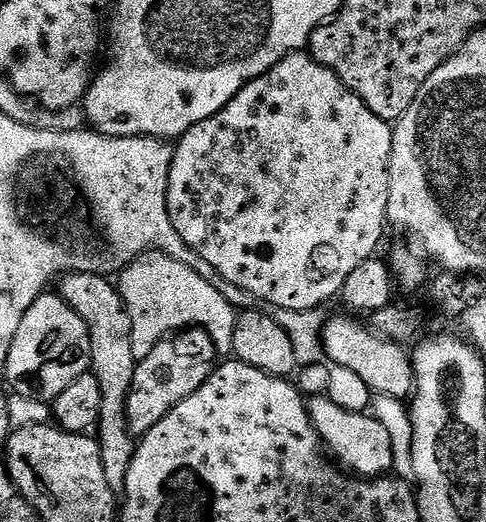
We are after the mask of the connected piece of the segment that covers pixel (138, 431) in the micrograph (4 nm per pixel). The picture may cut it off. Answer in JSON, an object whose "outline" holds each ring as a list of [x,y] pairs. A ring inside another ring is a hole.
{"outline":[[[193,328],[166,338],[138,361],[129,393],[129,428],[134,435],[144,436],[148,430],[155,428],[163,416],[170,414],[211,377],[219,362],[217,346],[213,342],[216,341],[210,335]]]}

